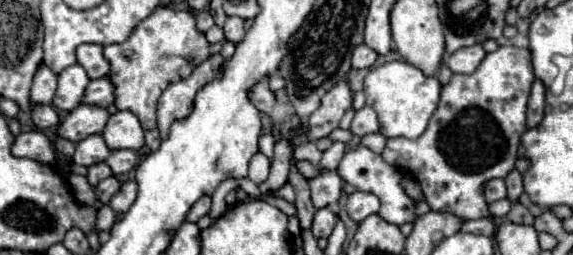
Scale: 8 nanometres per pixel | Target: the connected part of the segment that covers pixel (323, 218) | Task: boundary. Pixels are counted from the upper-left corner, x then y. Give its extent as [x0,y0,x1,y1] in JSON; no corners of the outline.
[311,207,337,239]

